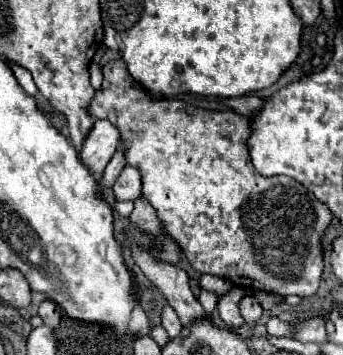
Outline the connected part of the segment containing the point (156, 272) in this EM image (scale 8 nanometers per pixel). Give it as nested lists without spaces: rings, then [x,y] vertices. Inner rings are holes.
[[[133,244],[133,258],[143,274],[163,292],[169,306],[177,312],[183,326],[189,326],[197,320],[207,320],[209,314],[203,310],[199,300],[193,296],[189,288],[189,276],[185,270],[167,266],[163,262],[155,262],[145,250]]]

